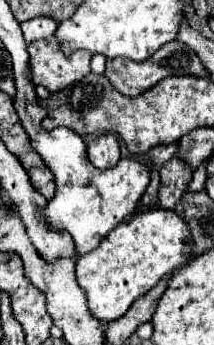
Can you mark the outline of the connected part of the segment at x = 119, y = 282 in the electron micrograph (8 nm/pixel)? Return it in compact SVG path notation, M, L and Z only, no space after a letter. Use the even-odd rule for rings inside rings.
M145 208L123 226L117 226L91 252L77 258L77 282L89 298L91 314L101 322L119 320L131 304L147 294L165 274L191 260L191 232L173 210Z

